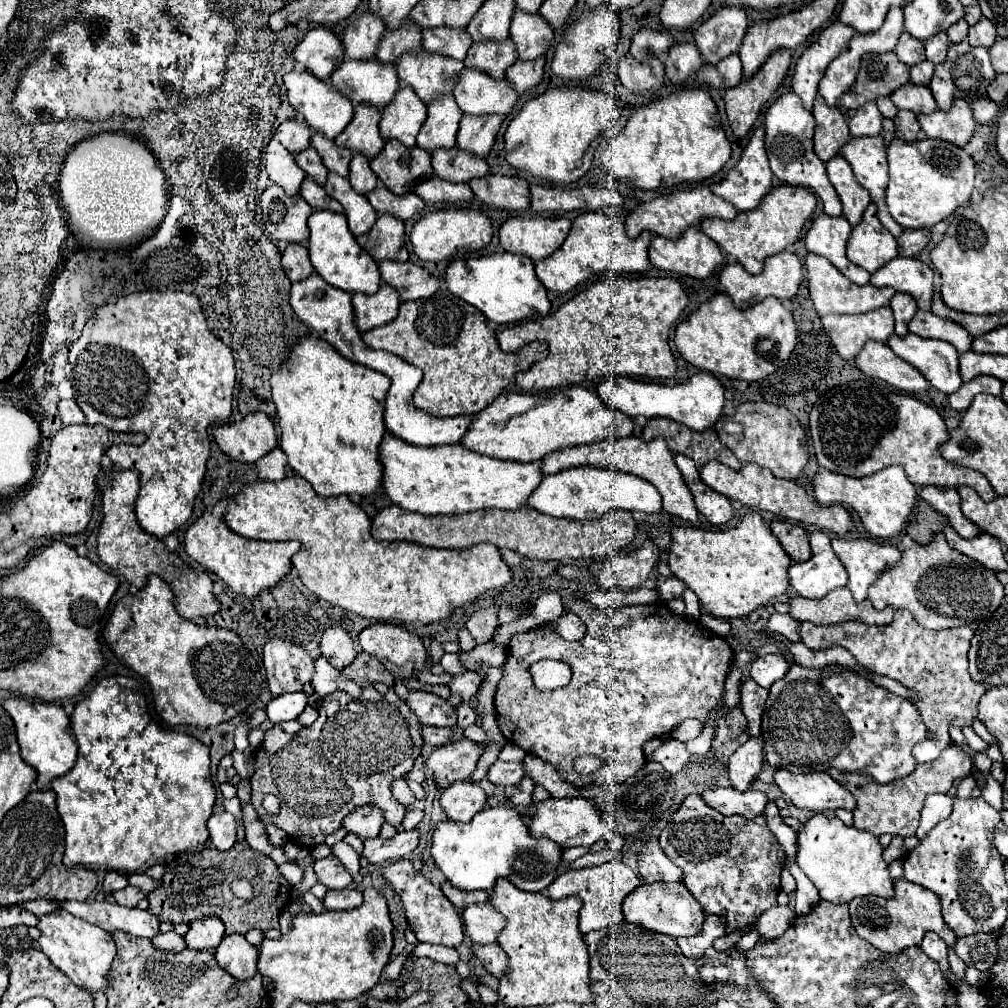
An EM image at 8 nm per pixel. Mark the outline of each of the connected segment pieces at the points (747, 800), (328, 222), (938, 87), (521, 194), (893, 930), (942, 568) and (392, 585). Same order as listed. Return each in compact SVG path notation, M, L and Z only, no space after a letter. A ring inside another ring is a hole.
M733 788L707 790L707 792L703 792L703 800L707 800L707 804L711 804L715 810L719 810L725 816L741 814L741 816L745 816L749 820L763 814L763 810L765 810L765 806L769 802L765 792L747 790L747 792L739 794Z
M317 210L309 218L309 258L315 268L315 272L327 280L331 286L341 288L349 294L363 292L363 294L375 294L381 286L381 276L377 270L377 264L373 258L361 250L361 246L355 242L355 236L351 234L347 220L343 214L335 214L331 210Z
M967 42L961 44L949 44L949 54L947 54L947 62L935 66L935 74L931 78L931 92L935 96L937 106L945 112L953 106L953 102L957 98L963 98L965 102L973 104L979 98L987 96L987 86L995 80L995 70L991 66L991 58L989 58L989 50L987 48L971 48Z
M487 174L487 178L471 180L469 186L475 198L487 206L509 212L523 212L529 208L529 200L531 200L529 184L521 178Z
M901 878L901 880L895 880L895 896L893 898L883 900L879 896L859 896L849 902L849 908L851 908L851 920L853 920L857 934L863 940L867 940L871 946L875 946L887 954L895 954L907 946L919 944L921 936L925 936L925 932L939 934L947 942L951 970L957 978L965 980L966 965L953 950L957 936L943 922L941 904L939 904L939 898L935 892Z
M937 534L929 546L913 544L907 548L899 560L899 566L887 570L887 574L871 586L869 600L875 608L905 608L921 626L939 630L975 624L989 618L1001 606L1003 586L991 570L951 550L945 536Z
M289 476L279 482L253 482L243 486L229 502L225 514L227 526L255 540L299 540L301 548L291 558L301 582L319 598L339 604L363 618L387 624L439 624L447 620L455 608L473 602L477 596L507 586L511 570L503 562L493 544L477 544L467 550L425 548L411 542L377 542L371 536L371 518L363 508L353 504L347 496L319 496L301 476Z

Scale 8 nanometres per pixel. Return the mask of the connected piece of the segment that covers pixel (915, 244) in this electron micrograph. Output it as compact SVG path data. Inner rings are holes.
M927 228L921 230L905 230L899 238L899 256L917 256L929 244L931 232Z

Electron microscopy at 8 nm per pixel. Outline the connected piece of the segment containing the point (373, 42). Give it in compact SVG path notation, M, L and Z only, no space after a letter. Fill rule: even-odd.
M365 12L343 34L343 50L345 50L347 58L351 58L351 60L375 58L383 32L385 32L383 22L375 14Z

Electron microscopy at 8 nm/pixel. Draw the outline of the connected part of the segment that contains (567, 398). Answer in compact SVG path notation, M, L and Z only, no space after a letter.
M571 386L549 394L501 394L491 406L473 416L461 444L499 460L535 462L555 450L631 436L633 428L631 418L607 406L597 394L581 386Z

